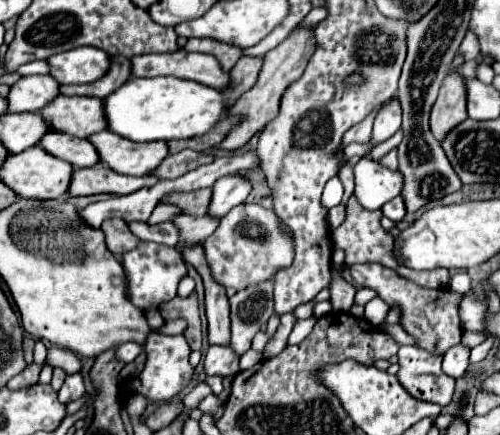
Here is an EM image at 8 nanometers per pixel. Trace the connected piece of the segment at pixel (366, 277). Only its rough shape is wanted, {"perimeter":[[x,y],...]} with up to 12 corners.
{"perimeter":[[353,264],[419,348],[441,356],[461,342],[459,294],[421,288],[381,264]]}

